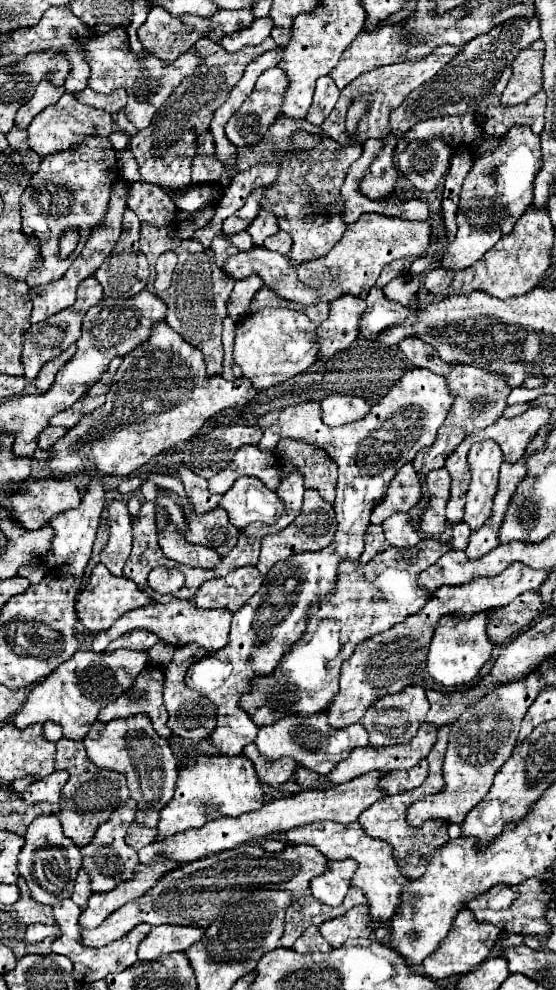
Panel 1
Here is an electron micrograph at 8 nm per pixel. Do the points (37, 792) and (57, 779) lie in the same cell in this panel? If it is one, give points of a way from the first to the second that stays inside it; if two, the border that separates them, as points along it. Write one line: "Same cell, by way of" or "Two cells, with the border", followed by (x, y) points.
Same cell, by way of (40, 794)

